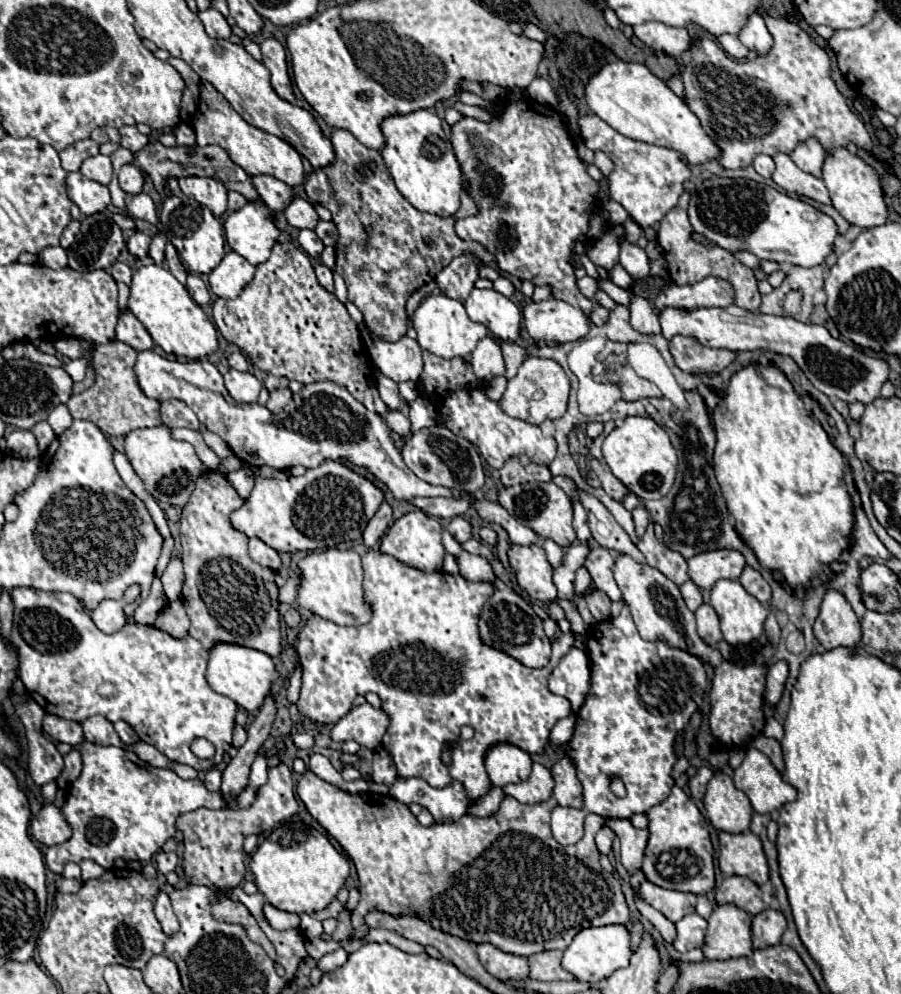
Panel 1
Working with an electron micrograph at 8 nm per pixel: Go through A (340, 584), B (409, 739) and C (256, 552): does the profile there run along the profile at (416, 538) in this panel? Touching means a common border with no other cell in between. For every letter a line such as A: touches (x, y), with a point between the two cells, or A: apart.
A: apart
B: touches (405, 563)
C: apart

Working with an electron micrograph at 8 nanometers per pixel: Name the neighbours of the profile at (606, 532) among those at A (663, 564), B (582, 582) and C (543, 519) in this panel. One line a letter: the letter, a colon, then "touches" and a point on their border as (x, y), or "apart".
A: touches (642, 554)
B: apart
C: touches (562, 489)

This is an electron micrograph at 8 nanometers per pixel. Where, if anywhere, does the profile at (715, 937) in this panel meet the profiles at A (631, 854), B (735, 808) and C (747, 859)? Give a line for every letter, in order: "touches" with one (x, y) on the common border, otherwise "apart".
A: apart
B: apart
C: apart

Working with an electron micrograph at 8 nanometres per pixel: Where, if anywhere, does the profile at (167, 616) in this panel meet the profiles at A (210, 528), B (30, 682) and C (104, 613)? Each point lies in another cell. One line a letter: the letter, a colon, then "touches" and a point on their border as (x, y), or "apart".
A: touches (186, 615)
B: touches (169, 633)
C: apart

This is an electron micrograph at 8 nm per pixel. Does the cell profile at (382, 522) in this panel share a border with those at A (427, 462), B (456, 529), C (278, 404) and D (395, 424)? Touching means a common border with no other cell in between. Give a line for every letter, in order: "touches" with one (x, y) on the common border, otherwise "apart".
A: apart
B: apart
C: apart
D: apart

